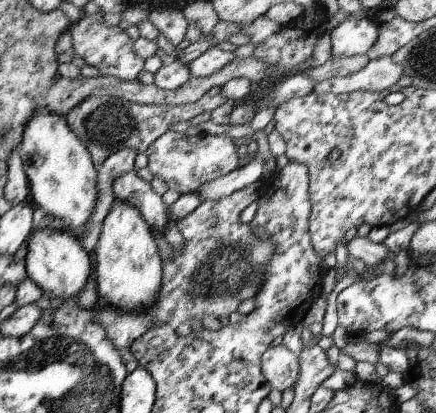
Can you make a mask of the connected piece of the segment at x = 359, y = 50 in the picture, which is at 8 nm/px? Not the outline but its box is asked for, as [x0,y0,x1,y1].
[330,16,378,58]

